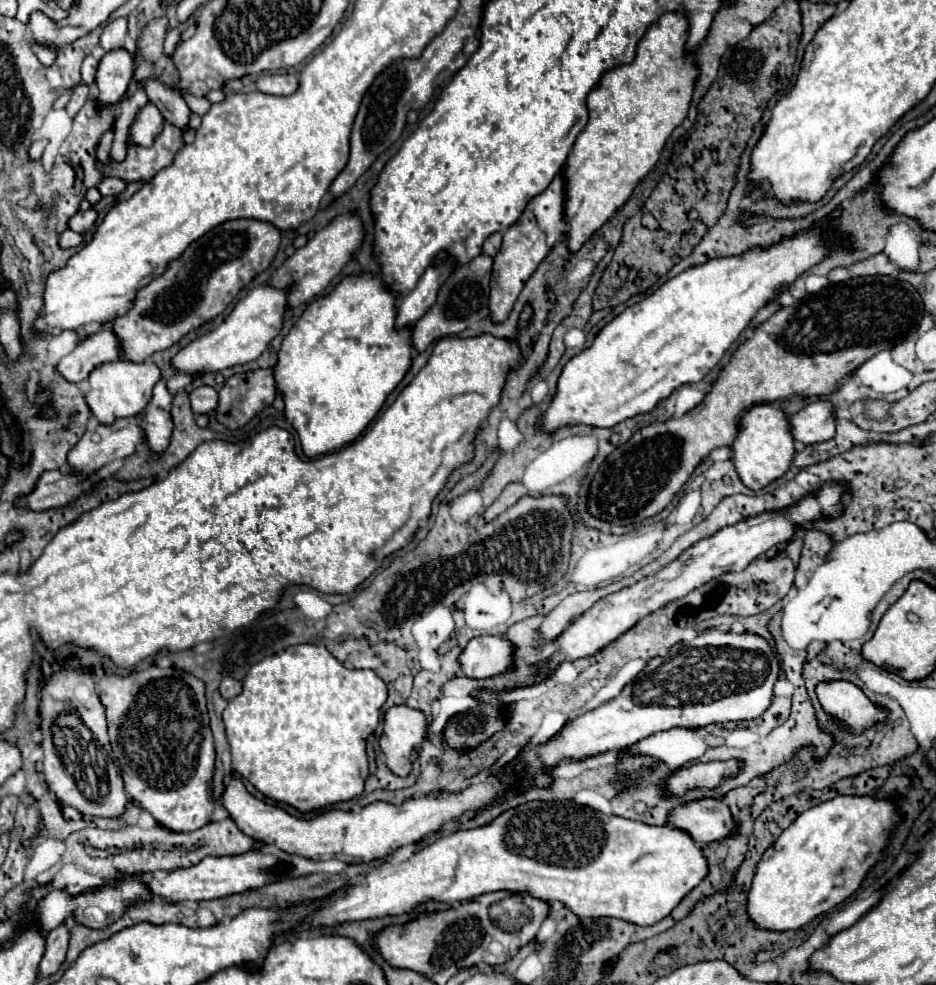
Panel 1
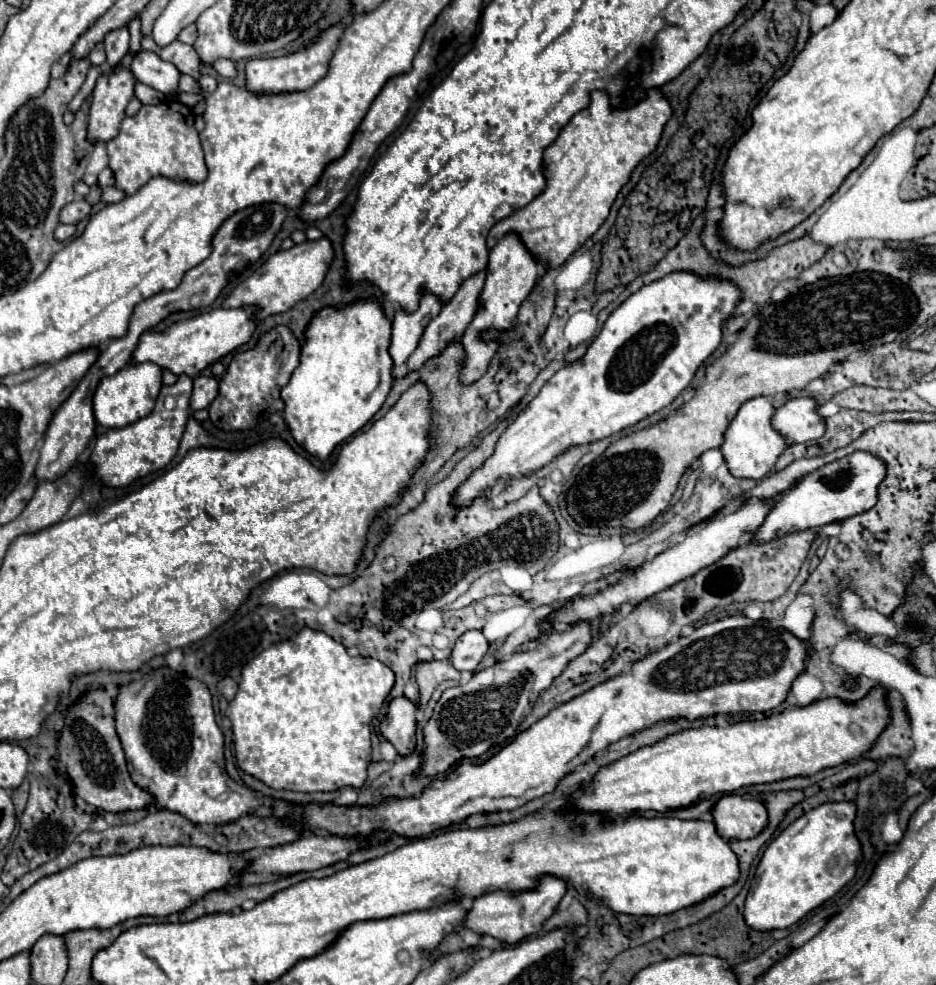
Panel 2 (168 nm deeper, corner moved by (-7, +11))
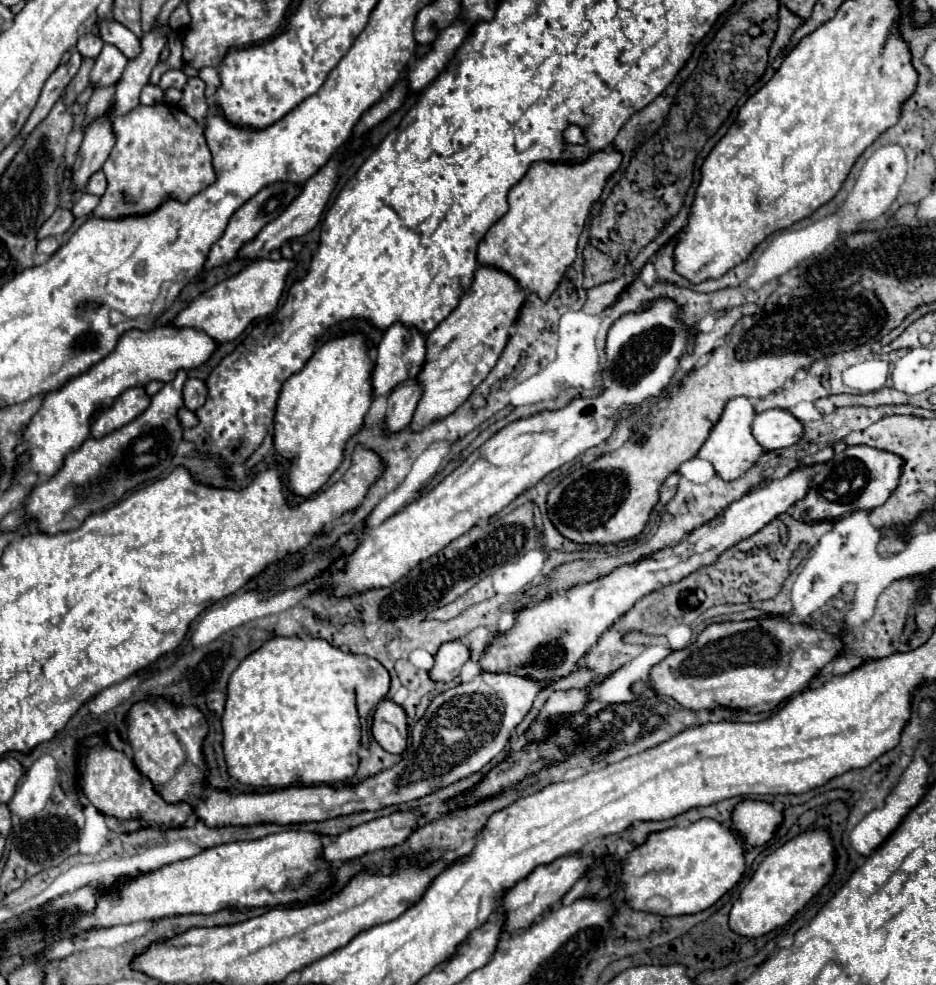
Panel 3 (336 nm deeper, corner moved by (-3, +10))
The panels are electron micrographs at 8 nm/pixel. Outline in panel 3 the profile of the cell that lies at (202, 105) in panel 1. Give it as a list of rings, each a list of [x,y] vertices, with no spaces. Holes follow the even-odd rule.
[[[166,71],[160,79],[160,87],[168,89],[168,87],[176,87],[176,89],[184,89],[184,85],[188,83],[188,77],[182,71]]]

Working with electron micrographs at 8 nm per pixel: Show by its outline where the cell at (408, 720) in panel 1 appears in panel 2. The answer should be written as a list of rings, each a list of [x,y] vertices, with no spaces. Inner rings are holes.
[[[392,698],[380,724],[382,736],[398,750],[400,756],[408,756],[416,748],[416,710],[416,704],[408,698]]]

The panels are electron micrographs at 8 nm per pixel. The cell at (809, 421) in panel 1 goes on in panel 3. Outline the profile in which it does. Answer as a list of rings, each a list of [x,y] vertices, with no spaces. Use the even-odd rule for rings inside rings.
[[[768,409],[756,415],[752,435],[766,451],[774,451],[796,445],[804,435],[804,425],[786,409]]]

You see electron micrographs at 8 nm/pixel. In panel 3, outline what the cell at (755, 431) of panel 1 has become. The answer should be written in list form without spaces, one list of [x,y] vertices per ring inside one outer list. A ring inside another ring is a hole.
[[[748,397],[730,399],[726,403],[726,407],[724,407],[724,413],[722,413],[720,421],[712,427],[710,437],[706,439],[706,443],[698,451],[698,457],[710,461],[714,465],[716,473],[724,481],[732,481],[732,479],[744,475],[764,455],[764,447],[752,437],[752,421],[754,421],[754,417],[756,417],[756,411],[754,411],[754,405],[752,405],[752,401]]]

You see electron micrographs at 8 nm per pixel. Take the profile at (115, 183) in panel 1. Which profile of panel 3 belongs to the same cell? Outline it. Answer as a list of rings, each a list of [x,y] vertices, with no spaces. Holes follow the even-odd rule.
[[[96,171],[96,173],[88,179],[86,191],[92,193],[92,195],[104,195],[104,191],[106,191],[106,177],[104,177],[102,171]]]

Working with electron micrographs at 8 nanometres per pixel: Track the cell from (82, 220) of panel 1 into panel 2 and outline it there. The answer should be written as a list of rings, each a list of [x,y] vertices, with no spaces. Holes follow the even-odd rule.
[[[74,200],[60,210],[60,224],[78,224],[90,214],[90,204],[86,200]]]

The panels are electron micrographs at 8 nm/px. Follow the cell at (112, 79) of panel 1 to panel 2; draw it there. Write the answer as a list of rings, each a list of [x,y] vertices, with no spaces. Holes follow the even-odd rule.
[[[114,68],[100,76],[90,104],[88,140],[92,144],[106,144],[120,132],[120,122],[124,120],[124,110],[132,96],[134,76],[128,68]]]

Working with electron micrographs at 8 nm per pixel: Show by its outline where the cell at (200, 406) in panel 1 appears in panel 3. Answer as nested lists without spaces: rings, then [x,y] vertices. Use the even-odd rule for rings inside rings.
[[[188,379],[186,385],[184,385],[184,405],[186,409],[190,411],[196,411],[204,405],[208,397],[208,389],[206,389],[206,383],[200,381],[200,379]]]

